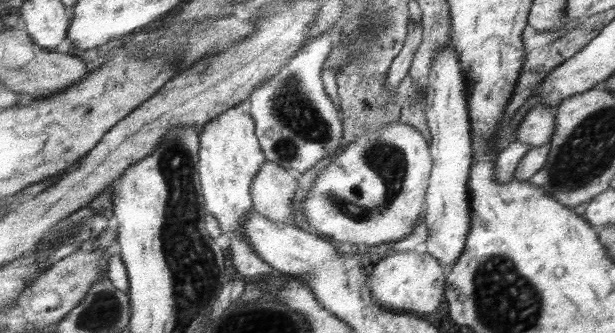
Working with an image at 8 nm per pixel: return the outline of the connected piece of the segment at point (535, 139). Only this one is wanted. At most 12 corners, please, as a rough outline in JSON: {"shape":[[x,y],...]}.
{"shape":[[532,104],[516,140],[530,147],[547,144],[555,108]]}

